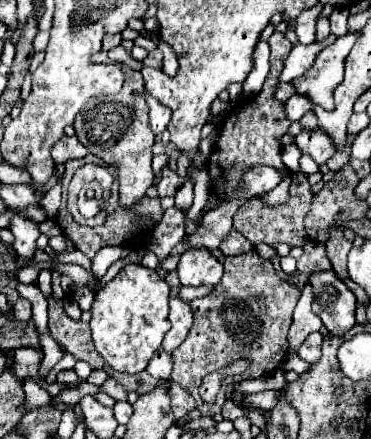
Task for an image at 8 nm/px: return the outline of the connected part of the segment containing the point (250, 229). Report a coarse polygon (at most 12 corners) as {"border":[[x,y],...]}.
{"border":[[296,193],[289,201],[267,207],[253,197],[239,207],[233,227],[253,245],[287,243],[303,247],[303,219],[313,193]]}

